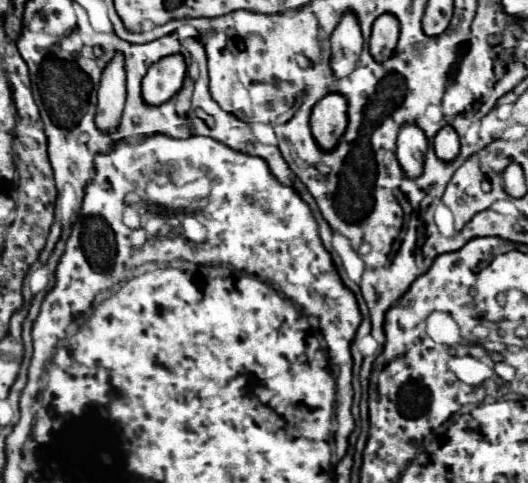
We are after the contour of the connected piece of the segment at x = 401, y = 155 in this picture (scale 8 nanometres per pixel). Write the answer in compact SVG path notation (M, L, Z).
M404 125L398 133L396 157L408 179L416 179L422 175L424 155L428 149L428 139L416 125Z

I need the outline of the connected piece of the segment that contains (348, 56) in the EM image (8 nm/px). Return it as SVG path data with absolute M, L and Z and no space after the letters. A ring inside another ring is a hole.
M346 13L342 17L342 21L338 23L338 27L334 29L332 37L332 73L336 79L346 77L354 71L356 61L360 57L362 51L362 33L360 33L360 25L358 19L352 13Z

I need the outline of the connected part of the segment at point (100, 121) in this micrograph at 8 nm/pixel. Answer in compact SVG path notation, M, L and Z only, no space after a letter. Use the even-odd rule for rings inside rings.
M122 55L116 57L106 65L98 89L98 111L96 111L96 127L100 131L116 131L122 109L126 101L126 75Z

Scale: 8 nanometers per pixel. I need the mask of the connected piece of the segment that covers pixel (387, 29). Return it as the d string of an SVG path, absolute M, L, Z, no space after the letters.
M380 15L372 25L370 37L370 55L376 63L384 63L392 57L398 41L398 19L392 15Z

